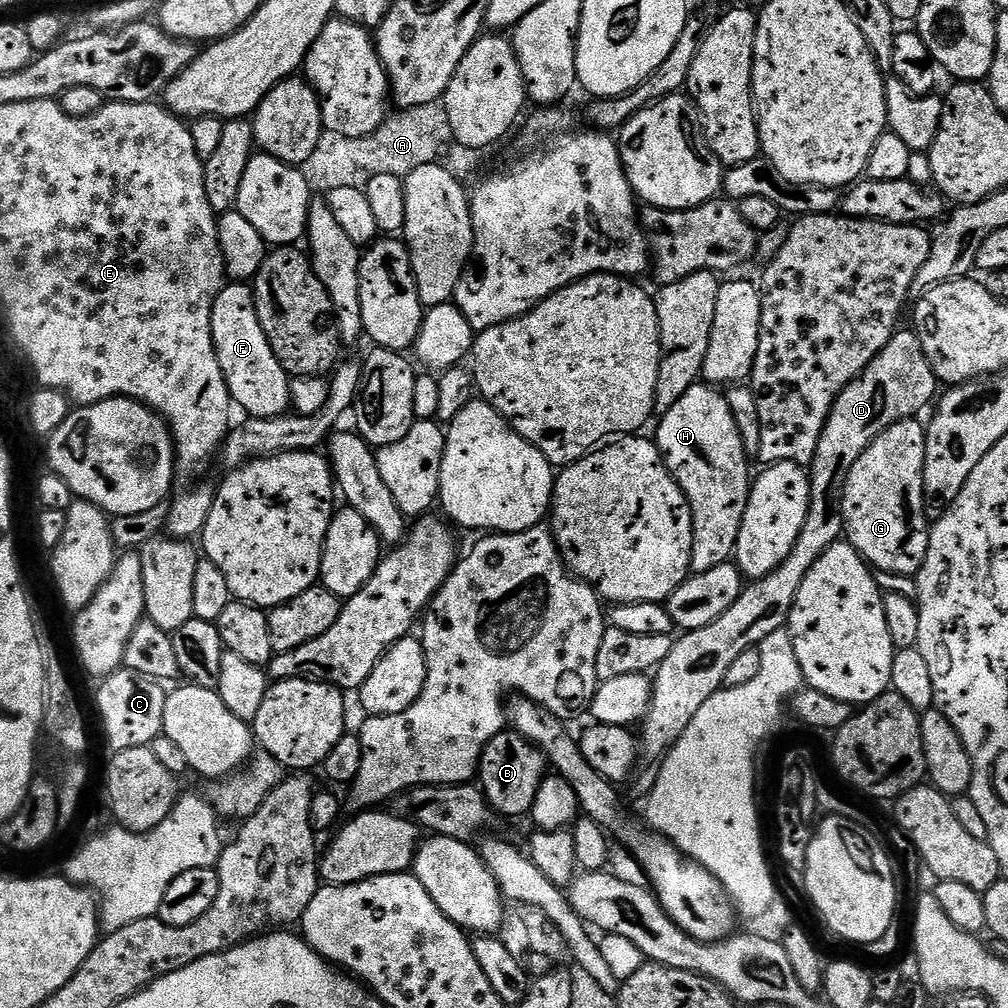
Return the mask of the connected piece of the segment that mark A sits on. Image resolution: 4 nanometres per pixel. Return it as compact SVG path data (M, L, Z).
M443 103L405 108L389 115L377 132L360 138L346 138L342 134L321 132L314 154L306 158L302 171L309 188L316 194L327 194L338 186L364 188L378 174L406 177L418 166L435 164L454 149L450 118Z

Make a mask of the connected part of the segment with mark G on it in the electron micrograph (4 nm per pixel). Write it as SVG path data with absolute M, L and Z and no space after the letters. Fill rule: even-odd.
M913 418L887 428L854 462L842 498L847 543L853 544L873 569L909 578L924 564L930 531L924 498L926 428L920 422Z

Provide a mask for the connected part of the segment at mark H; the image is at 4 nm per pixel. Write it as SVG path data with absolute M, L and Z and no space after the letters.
M697 382L670 406L670 410L659 417L660 425L656 428L654 443L664 457L668 473L676 479L676 485L684 491L688 505L692 511L692 566L693 573L705 572L719 564L729 563L735 553L738 542L738 530L742 526L742 518L746 514L748 493L750 491L750 475L748 461L750 455L744 449L742 434L739 433L734 414L728 405L728 397L723 391Z

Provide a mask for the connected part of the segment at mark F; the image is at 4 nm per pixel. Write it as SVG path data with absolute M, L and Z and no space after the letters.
M228 282L220 289L212 311L212 341L216 347L216 357L222 366L226 386L233 401L248 411L249 417L257 420L273 420L275 416L285 415L289 411L292 395L290 394L290 376L285 372L278 358L273 354L266 330L262 330L256 313L256 294L247 283Z

